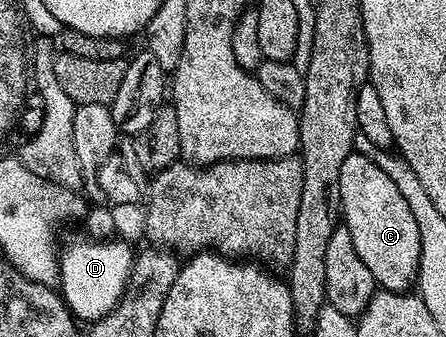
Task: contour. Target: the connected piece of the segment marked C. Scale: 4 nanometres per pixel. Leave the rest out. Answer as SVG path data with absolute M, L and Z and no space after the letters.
M353 153L349 157L345 157L345 162L341 164L341 181L339 182L339 206L341 208L341 219L345 226L349 229L349 237L353 237L353 245L357 248L357 257L361 257L361 261L365 261L369 273L373 273L376 284L380 288L387 291L411 291L416 286L419 278L419 262L421 261L421 233L417 233L417 221L413 218L413 213L409 209L409 201L405 201L405 197L401 197L401 189L397 189L397 181L393 181L393 177L389 177L389 173L385 173L385 169L381 169L375 164L374 158L370 154L359 155Z

